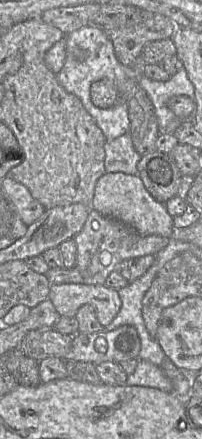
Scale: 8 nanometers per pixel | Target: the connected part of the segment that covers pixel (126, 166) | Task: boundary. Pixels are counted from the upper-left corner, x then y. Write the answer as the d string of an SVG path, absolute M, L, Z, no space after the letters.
M129 132L104 144L105 170L107 173L138 173L137 164L141 155L135 150Z

